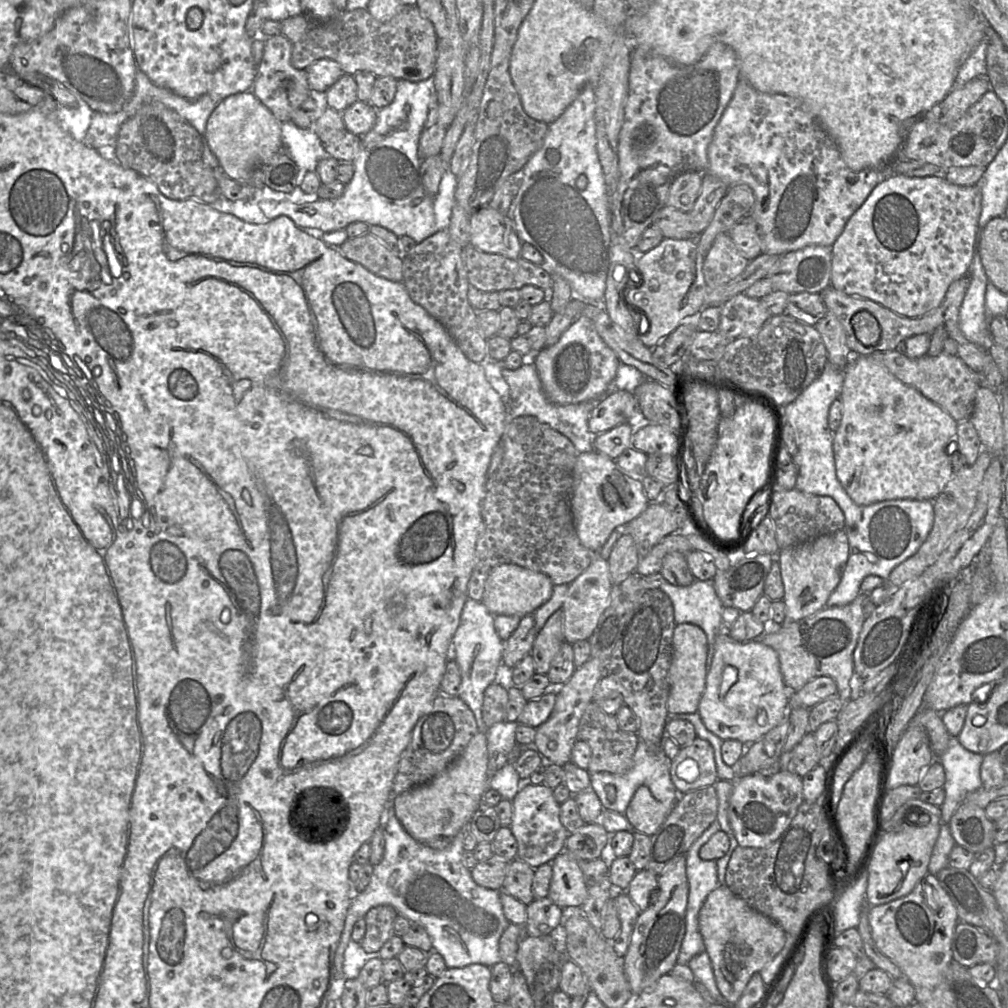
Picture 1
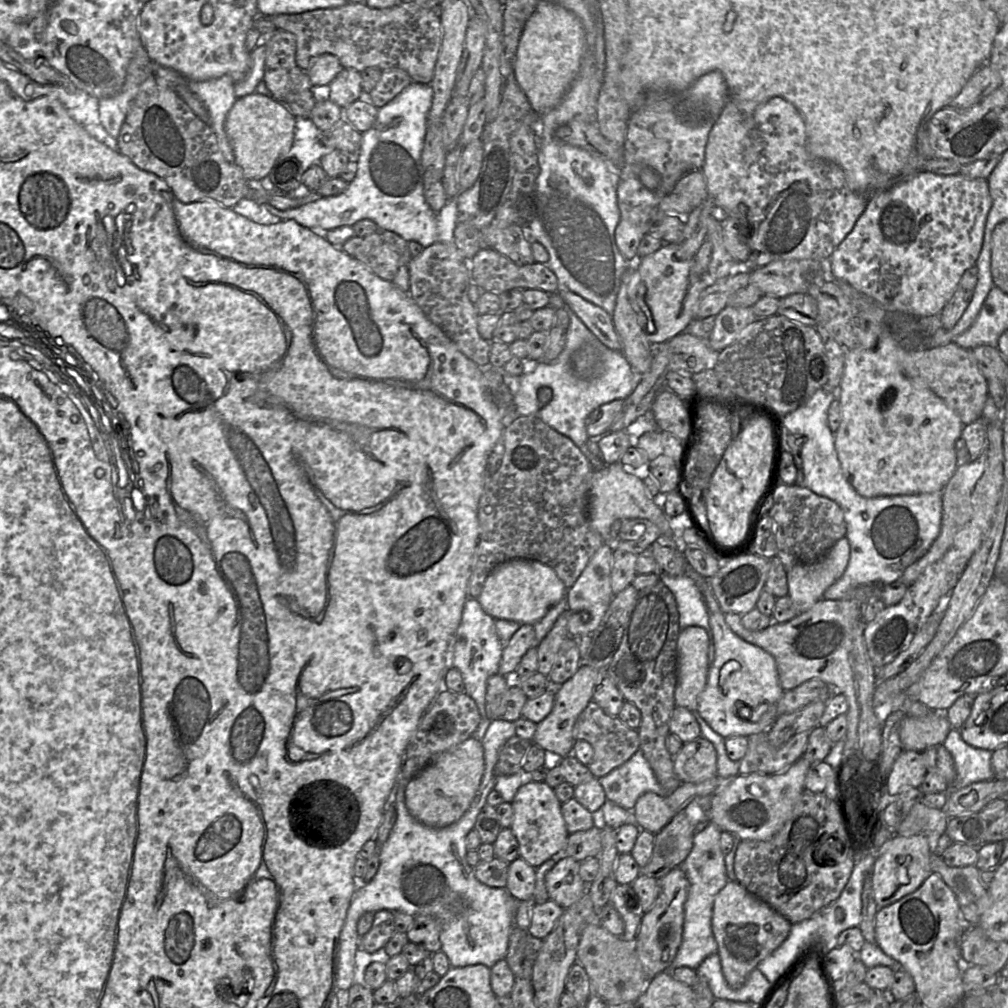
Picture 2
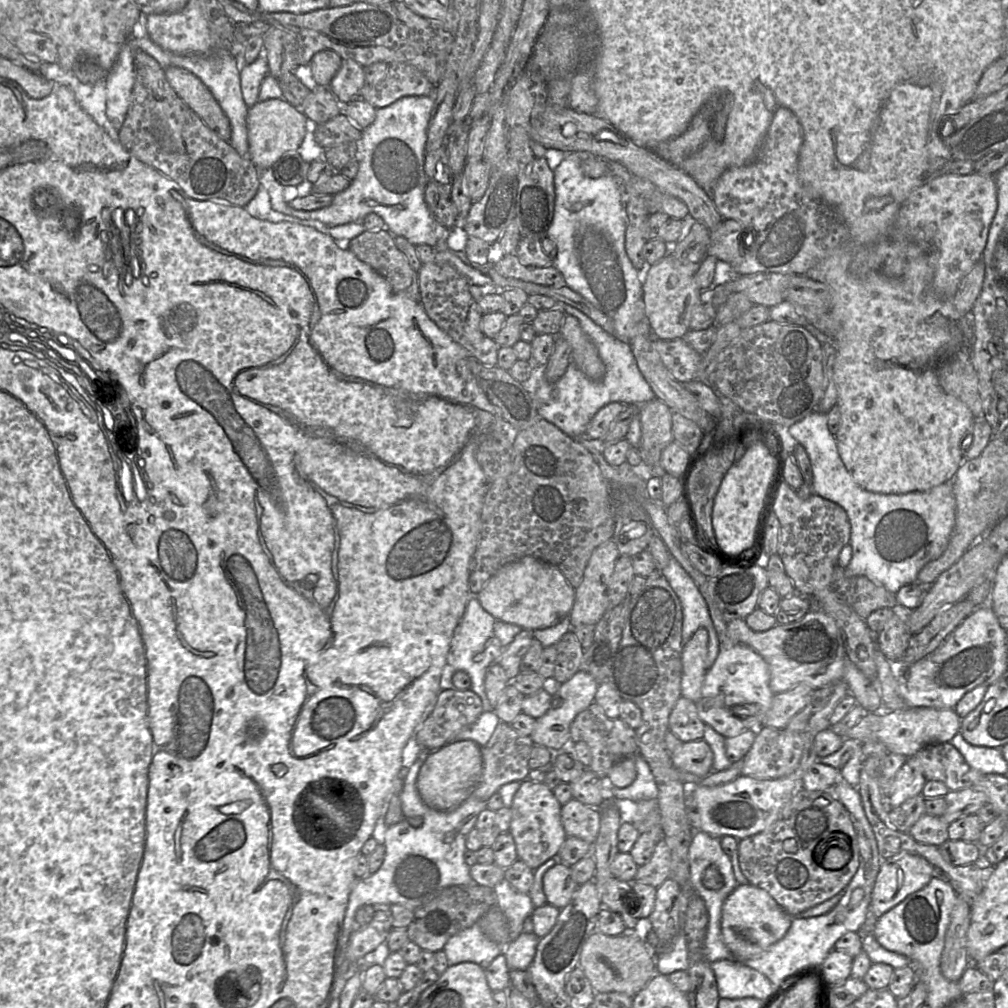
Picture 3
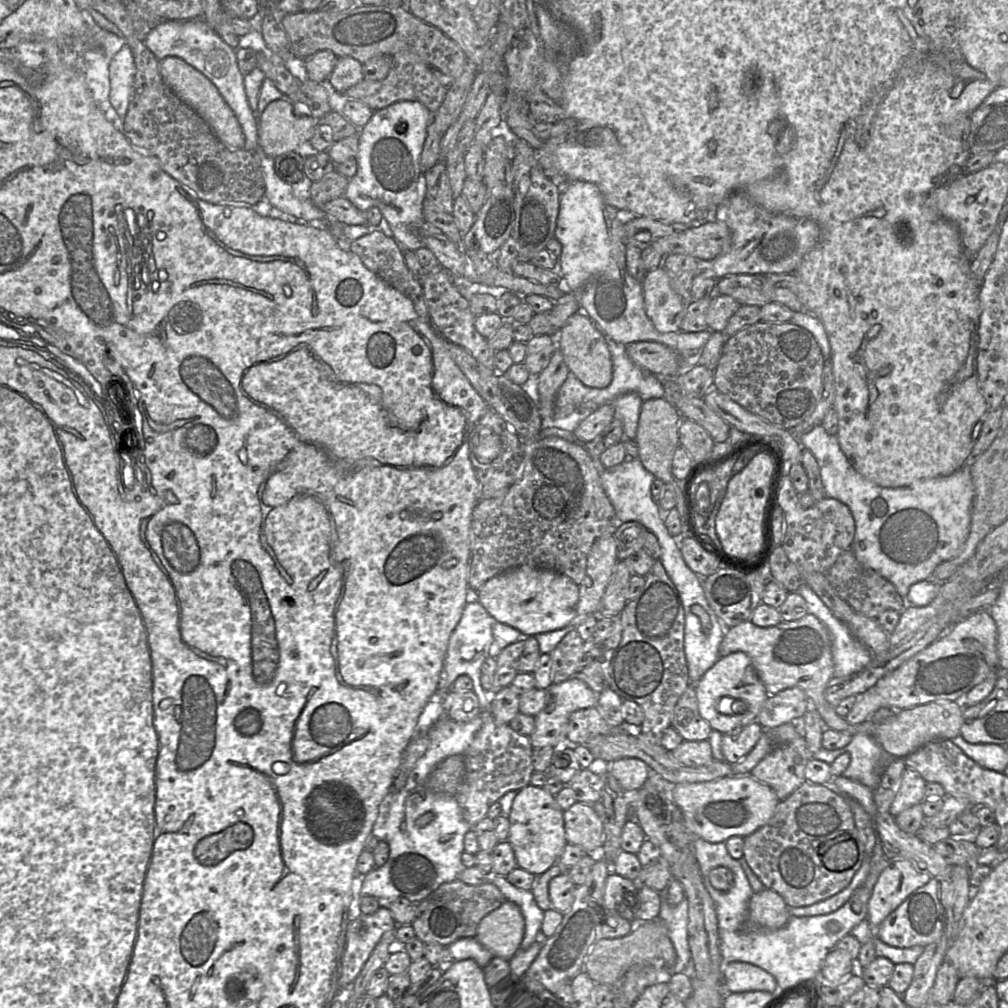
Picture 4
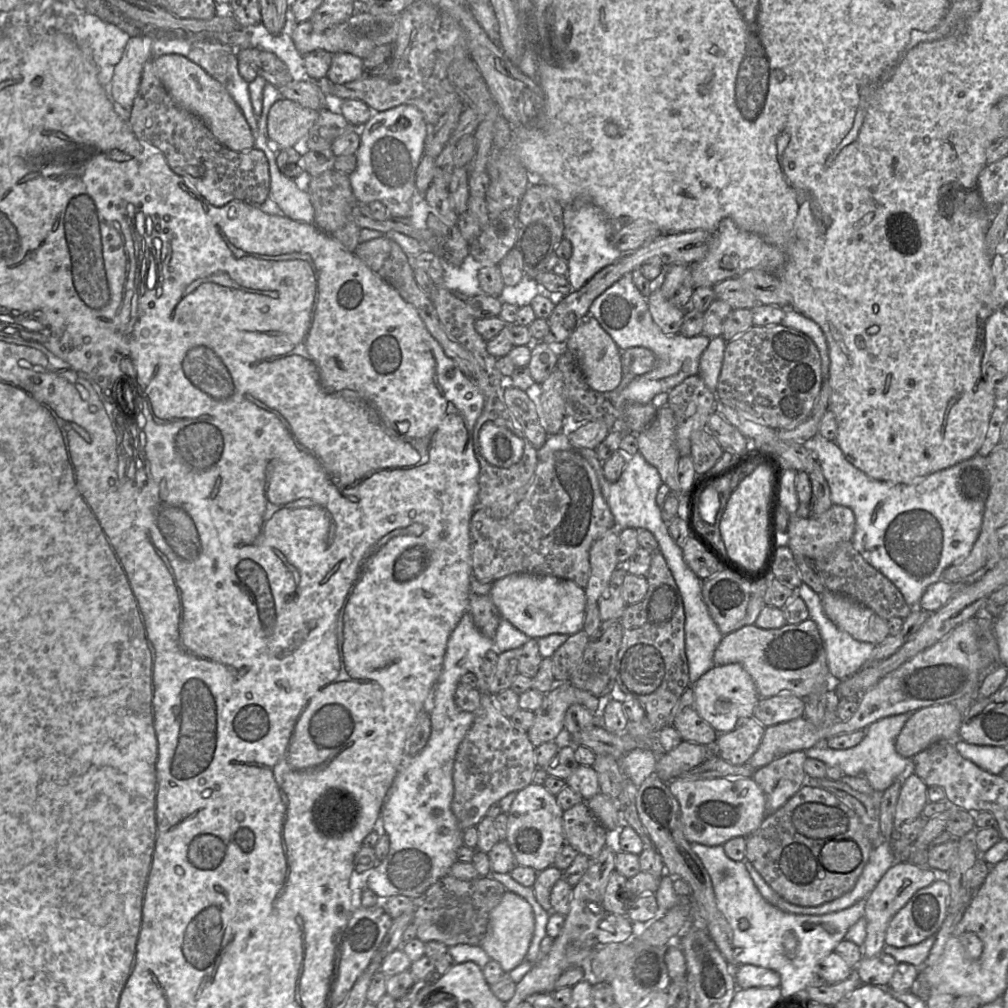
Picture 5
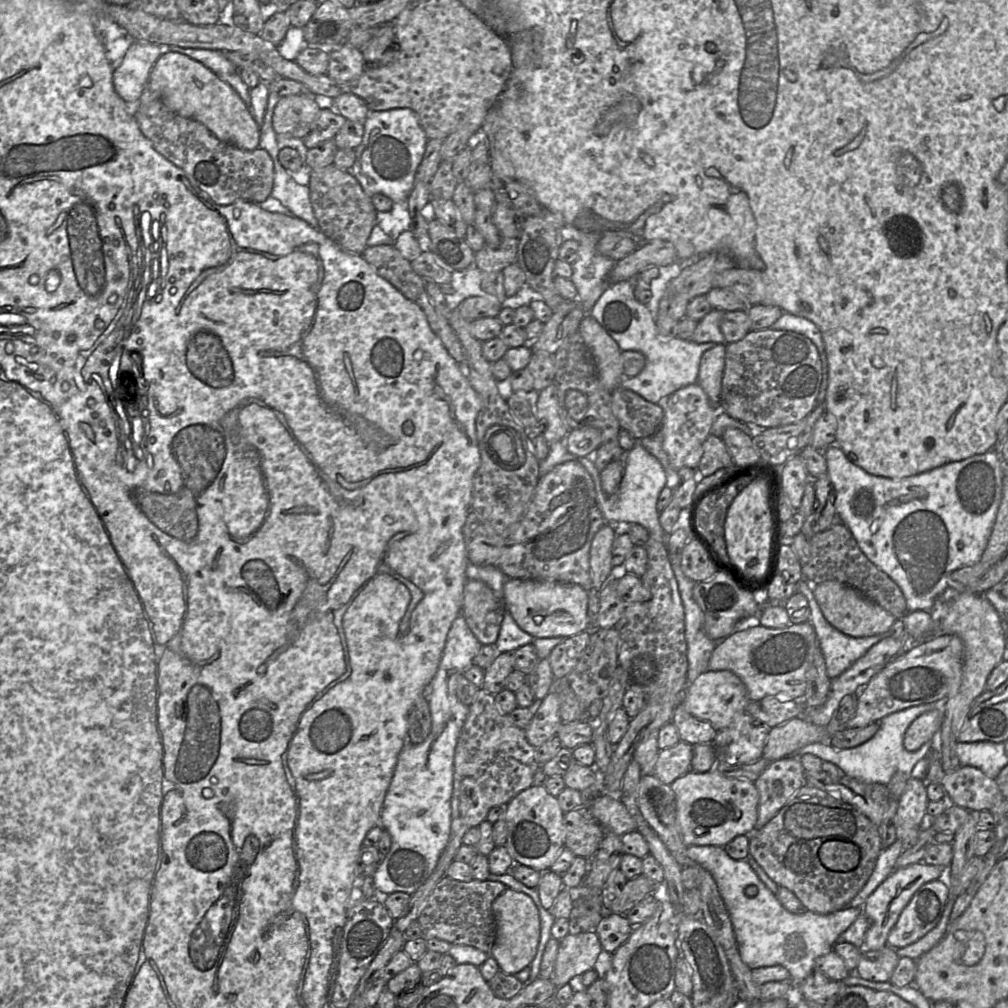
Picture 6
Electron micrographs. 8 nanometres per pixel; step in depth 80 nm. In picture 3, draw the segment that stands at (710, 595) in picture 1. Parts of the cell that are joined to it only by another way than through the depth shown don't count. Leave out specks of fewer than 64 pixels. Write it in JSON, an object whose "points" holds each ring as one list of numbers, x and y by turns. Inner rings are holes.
{"points":[[671,558,668,565,661,570,661,573,667,579,681,602,683,645,689,641,697,629,705,628,708,631,707,672,719,654,720,643,706,601,693,579,674,558]]}

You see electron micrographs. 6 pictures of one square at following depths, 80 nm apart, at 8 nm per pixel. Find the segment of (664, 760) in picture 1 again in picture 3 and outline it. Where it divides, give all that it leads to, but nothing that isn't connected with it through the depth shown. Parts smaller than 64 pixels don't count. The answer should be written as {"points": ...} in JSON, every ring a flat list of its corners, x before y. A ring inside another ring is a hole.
{"points":[[639,754,633,759,637,771,634,782,625,788,608,785,608,794,613,800,629,799,636,803,640,800,658,799,658,787,648,763]]}

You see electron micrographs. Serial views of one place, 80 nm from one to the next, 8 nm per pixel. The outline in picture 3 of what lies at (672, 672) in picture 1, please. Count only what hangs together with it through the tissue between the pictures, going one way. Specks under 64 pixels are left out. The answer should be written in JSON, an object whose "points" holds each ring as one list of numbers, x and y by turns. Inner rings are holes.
{"points":[[699,628,683,645,681,696,697,702,701,695,706,675,706,656,708,653,708,631]]}

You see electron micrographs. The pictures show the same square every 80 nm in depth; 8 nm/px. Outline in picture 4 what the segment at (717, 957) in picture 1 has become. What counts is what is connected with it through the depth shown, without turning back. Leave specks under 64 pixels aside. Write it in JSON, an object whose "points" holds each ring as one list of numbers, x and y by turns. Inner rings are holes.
{"points":[[774,890,754,892,749,900,749,917,759,927,775,930,786,925,791,915,784,899]]}

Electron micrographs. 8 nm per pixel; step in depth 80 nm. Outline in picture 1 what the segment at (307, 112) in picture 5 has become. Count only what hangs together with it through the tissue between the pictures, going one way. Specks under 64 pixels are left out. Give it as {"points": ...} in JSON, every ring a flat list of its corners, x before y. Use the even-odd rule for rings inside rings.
{"points":[[249,90,218,102,207,121,203,140,230,179,246,182,255,168,265,165,283,150,282,123]]}

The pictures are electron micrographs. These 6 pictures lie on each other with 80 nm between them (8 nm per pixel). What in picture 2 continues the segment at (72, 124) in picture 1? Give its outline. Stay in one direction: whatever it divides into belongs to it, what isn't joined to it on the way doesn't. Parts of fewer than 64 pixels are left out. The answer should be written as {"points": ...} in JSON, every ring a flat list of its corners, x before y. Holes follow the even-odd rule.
{"points":[[64,81,62,85,49,86,52,87,48,98,60,101,68,114,92,137,116,149,116,139,111,137,100,123,99,99,77,89,69,81]]}

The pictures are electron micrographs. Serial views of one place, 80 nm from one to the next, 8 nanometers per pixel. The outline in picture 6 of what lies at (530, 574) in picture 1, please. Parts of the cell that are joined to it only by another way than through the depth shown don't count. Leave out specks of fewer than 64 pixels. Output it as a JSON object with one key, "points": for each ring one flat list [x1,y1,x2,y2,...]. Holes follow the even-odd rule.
{"points":[[508,578,503,587,503,604,518,626,534,638,568,638,589,630,588,595,576,584]]}

